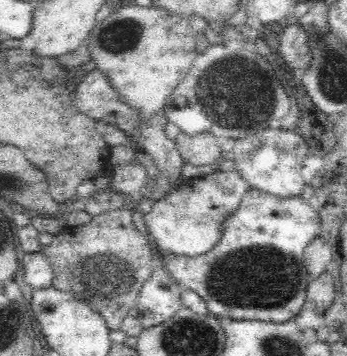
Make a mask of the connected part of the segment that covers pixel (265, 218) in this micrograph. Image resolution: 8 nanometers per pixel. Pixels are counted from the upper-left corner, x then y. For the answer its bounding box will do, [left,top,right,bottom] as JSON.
[165,189,321,321]

